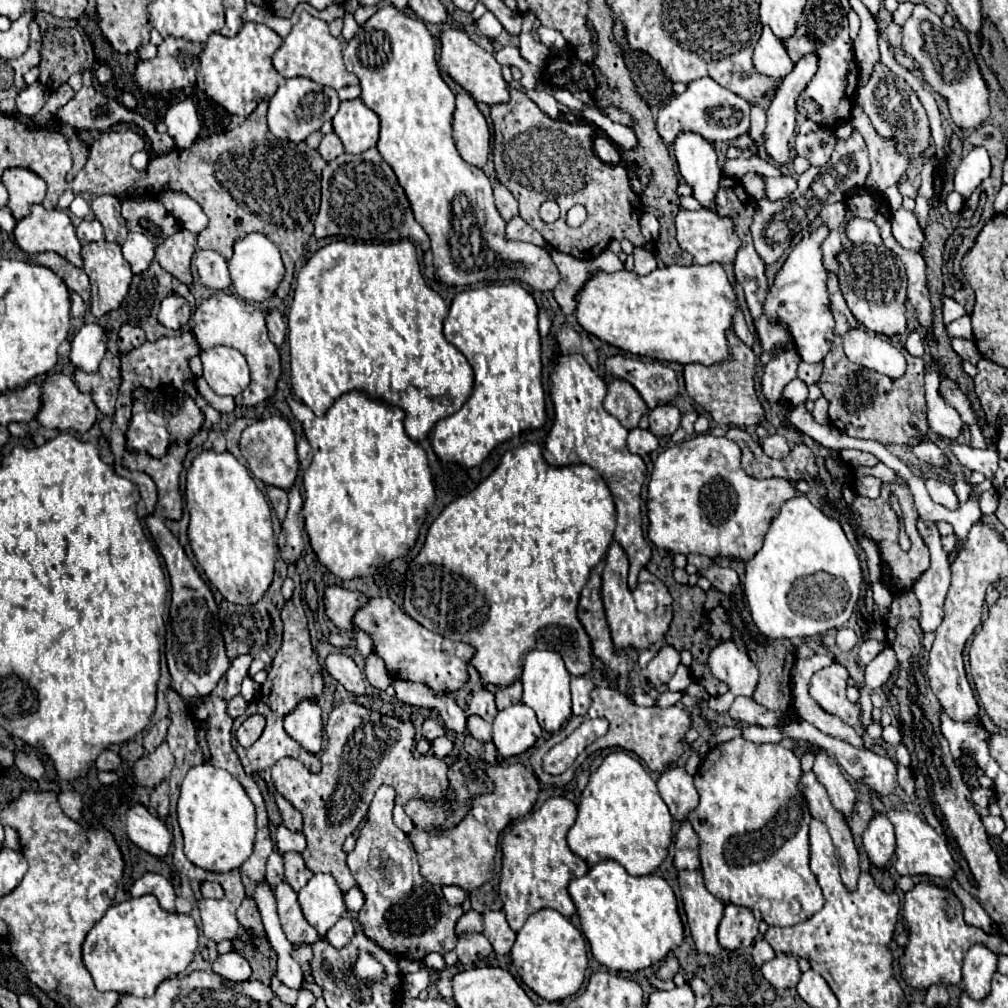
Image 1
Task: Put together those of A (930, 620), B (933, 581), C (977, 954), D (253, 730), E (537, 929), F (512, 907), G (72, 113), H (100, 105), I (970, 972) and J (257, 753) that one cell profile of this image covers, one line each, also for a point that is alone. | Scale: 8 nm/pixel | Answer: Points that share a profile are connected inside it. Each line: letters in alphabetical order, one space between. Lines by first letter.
A B
C I
D
E
F
G H
J

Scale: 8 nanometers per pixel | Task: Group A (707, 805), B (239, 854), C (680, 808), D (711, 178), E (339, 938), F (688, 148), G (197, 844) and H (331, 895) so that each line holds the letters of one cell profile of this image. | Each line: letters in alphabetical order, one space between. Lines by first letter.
A
B G
C
D F
E
H

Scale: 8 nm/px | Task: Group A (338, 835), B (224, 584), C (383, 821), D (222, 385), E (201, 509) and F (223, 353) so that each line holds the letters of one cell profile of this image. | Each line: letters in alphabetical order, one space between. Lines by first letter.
A
B E
C
D F

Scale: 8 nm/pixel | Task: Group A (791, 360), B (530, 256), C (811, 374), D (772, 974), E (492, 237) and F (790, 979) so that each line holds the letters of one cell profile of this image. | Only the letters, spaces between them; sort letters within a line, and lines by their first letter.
A
B E
C
D F

